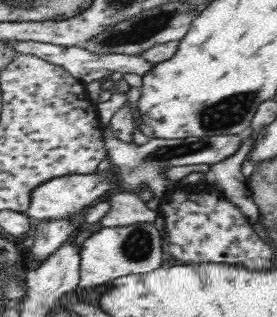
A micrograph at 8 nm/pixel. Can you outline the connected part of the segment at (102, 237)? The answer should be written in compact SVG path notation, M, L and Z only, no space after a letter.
M134 223L126 227L102 227L99 231L80 244L80 281L71 296L86 299L88 295L104 293L108 283L124 277L124 275L147 274L156 271L162 265L162 240L163 236L155 223Z

